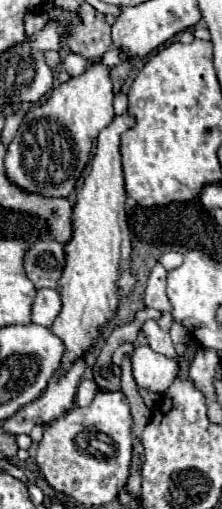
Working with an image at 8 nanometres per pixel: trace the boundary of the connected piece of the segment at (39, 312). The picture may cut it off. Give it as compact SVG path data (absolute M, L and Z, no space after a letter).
M40 288L34 308L32 308L32 322L50 328L52 322L56 320L56 316L60 314L60 310L62 310L62 302L60 302L58 290Z

